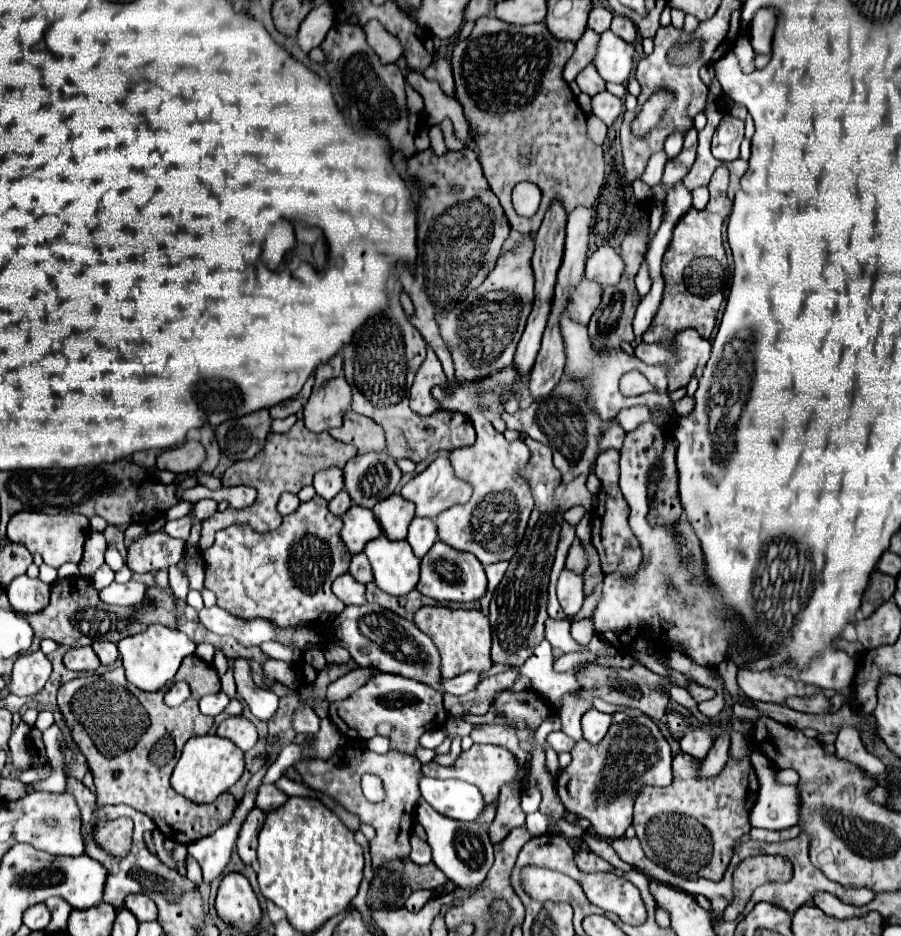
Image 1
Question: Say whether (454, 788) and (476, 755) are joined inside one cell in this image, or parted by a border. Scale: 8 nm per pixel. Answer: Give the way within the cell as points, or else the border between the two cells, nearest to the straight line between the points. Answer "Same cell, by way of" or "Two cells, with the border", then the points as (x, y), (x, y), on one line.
Two cells, with the border (423, 776), (428, 776), (436, 779), (458, 778), (462, 781), (467, 781), (468, 783), (475, 785), (480, 790), (485, 806)

